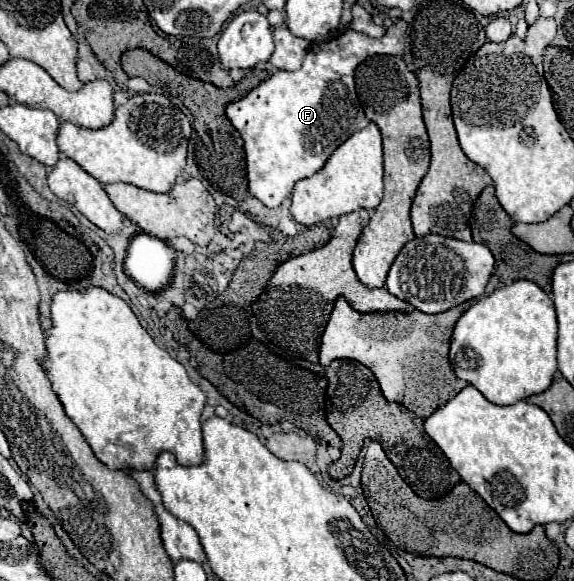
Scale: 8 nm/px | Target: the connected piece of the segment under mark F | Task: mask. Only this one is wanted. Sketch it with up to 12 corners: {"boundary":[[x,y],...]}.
{"boundary":[[407,24],[311,46],[227,118],[249,194],[277,208],[369,124],[353,72]]}

